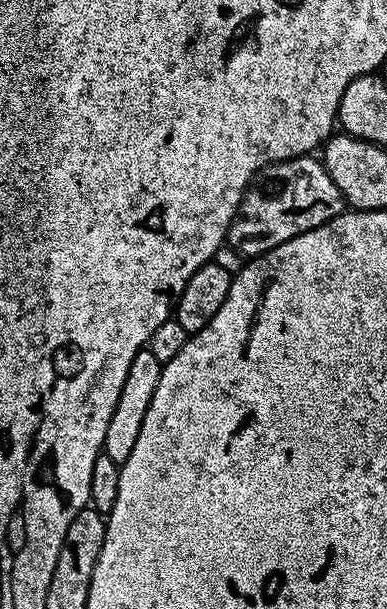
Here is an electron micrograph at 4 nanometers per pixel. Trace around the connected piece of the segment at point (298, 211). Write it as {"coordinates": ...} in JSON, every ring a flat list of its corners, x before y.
{"coordinates":[[306,155,277,161,253,176,229,224,227,238,229,246,238,250,242,258,258,257,260,253,279,247,279,243,287,243,287,239,295,239,295,235,303,235,303,231,311,231,346,212,339,187,331,183,331,175,327,175,324,164,315,158]]}

